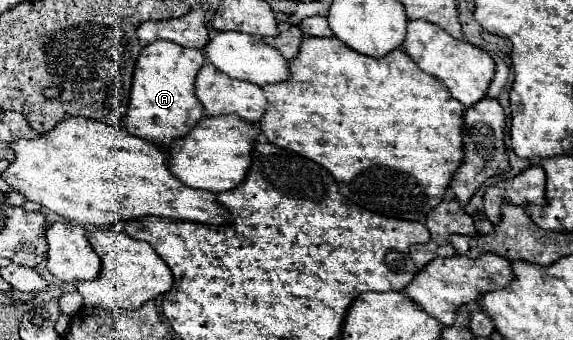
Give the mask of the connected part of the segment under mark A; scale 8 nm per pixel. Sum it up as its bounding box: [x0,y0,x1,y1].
[126,41,204,145]

